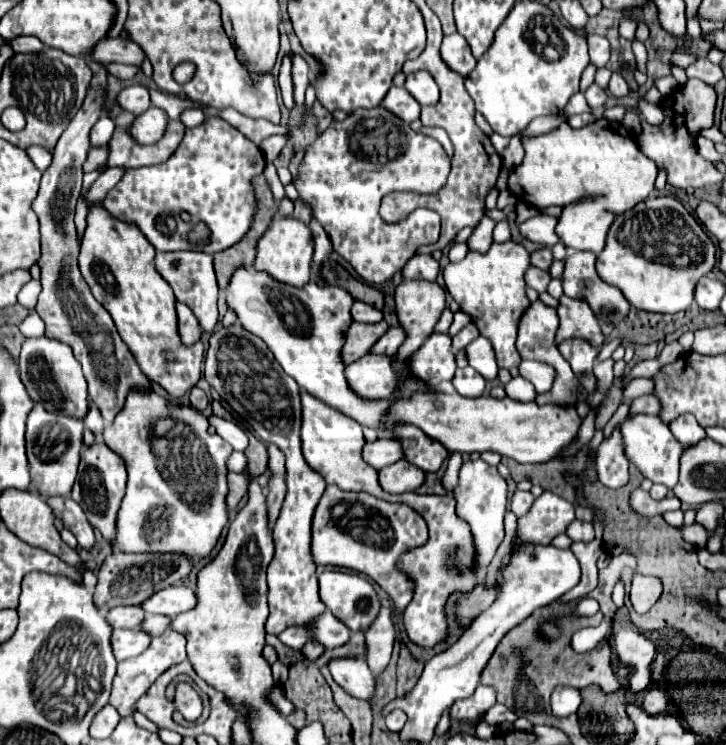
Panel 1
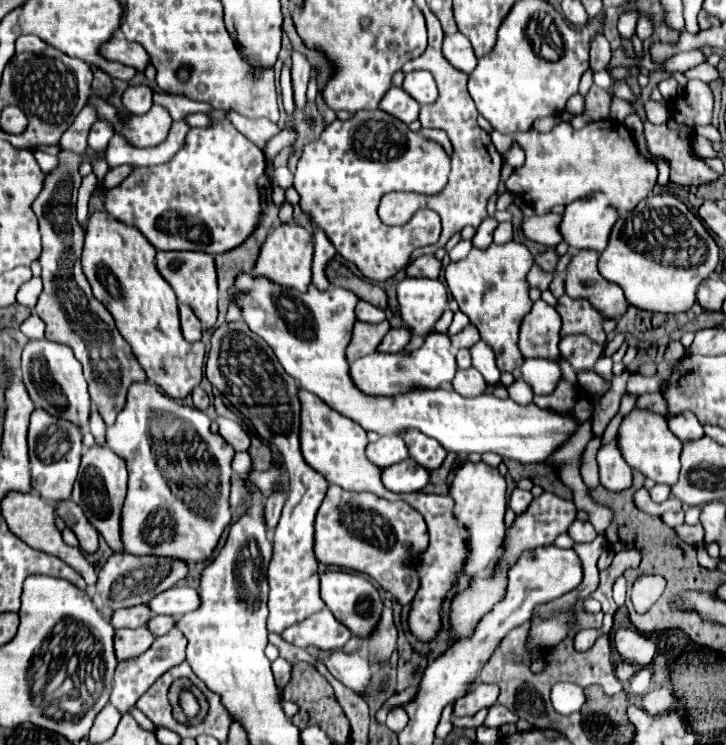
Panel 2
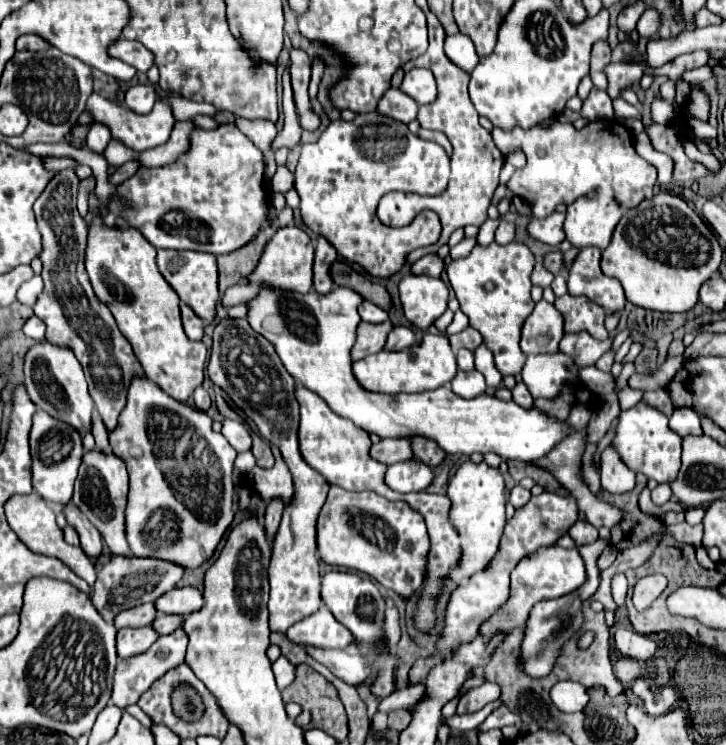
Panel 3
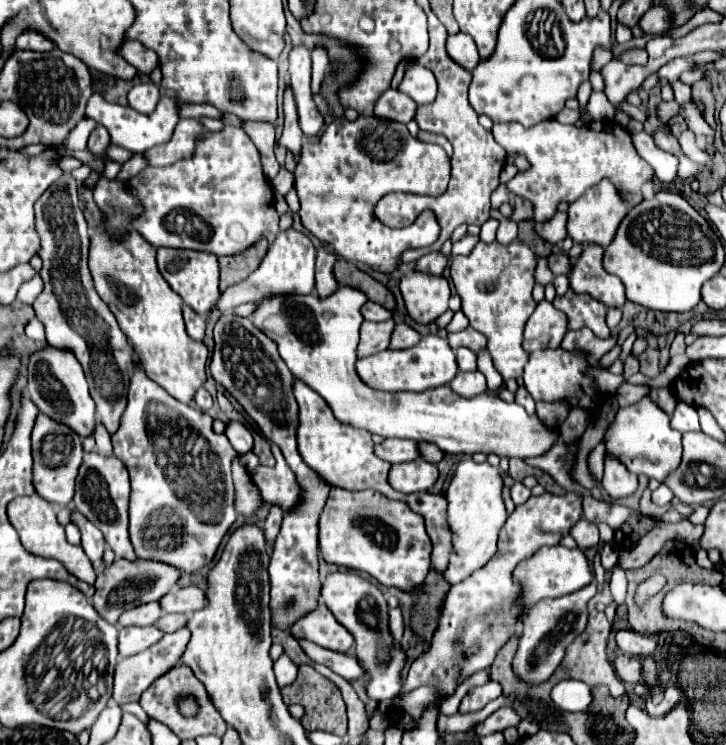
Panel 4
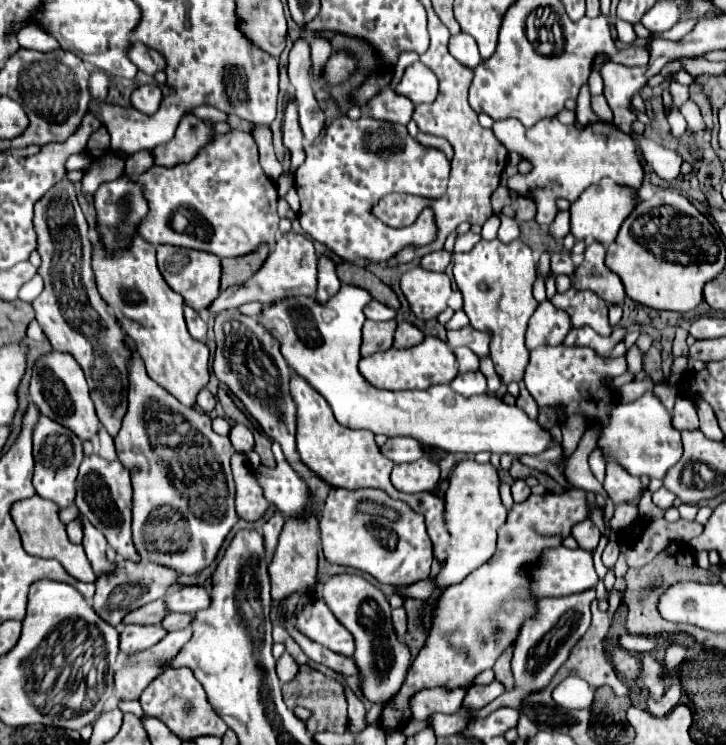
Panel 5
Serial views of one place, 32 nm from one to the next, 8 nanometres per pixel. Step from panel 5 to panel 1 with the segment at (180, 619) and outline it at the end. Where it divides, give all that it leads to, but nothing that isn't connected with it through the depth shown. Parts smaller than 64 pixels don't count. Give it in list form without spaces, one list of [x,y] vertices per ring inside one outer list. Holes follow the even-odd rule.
[[[148,614],[148,616],[144,618],[144,622],[140,624],[140,628],[142,628],[144,632],[148,632],[150,636],[160,636],[162,632],[168,630],[168,620],[170,620],[170,618],[166,618],[166,616],[152,616],[152,614]]]

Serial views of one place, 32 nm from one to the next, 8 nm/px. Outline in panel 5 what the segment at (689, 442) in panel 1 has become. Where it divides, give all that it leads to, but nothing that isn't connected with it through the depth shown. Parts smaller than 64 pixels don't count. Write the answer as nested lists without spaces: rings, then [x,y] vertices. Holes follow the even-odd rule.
[[[679,389],[677,396],[674,414],[672,414],[672,426],[674,426],[676,430],[680,430],[680,432],[684,432],[684,430],[698,430],[696,406],[694,406],[694,404],[688,404],[688,400],[682,398]]]

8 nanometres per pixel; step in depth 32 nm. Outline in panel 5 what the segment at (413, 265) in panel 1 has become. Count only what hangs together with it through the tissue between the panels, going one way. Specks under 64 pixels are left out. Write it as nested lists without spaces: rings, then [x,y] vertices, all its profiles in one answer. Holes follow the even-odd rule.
[[[446,250],[432,252],[432,254],[426,254],[426,256],[420,260],[420,268],[426,268],[426,270],[430,270],[430,272],[444,272],[446,266],[450,264],[450,258],[452,258],[452,254],[446,252]]]

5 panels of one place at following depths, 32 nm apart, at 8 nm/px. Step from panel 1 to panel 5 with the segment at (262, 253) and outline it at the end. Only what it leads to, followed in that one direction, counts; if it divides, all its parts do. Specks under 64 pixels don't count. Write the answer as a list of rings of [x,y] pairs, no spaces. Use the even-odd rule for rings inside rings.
[[[288,232],[282,234],[274,248],[270,250],[268,258],[264,260],[262,268],[258,272],[254,272],[244,284],[234,286],[232,290],[224,290],[220,292],[220,296],[216,298],[216,302],[212,304],[212,308],[208,312],[222,312],[222,310],[230,310],[230,308],[238,308],[246,302],[272,302],[284,296],[314,296],[316,294],[316,250],[310,238],[306,238],[304,234],[296,234],[296,232]]]

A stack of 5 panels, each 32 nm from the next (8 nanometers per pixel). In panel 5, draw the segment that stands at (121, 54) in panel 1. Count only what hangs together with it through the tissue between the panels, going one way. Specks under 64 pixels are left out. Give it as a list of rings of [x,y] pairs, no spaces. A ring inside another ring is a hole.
[[[140,42],[130,44],[128,58],[130,58],[132,64],[136,64],[136,68],[140,72],[144,72],[148,76],[154,76],[156,72],[164,70],[164,58],[156,50],[152,50],[152,48],[148,48],[148,46],[140,44]]]

